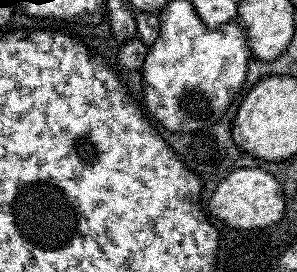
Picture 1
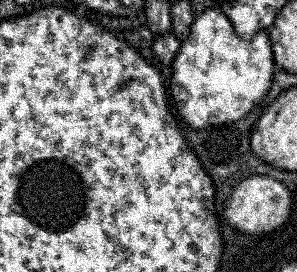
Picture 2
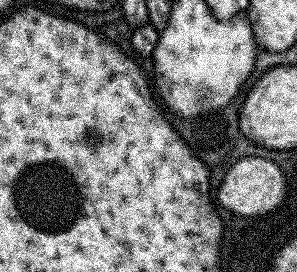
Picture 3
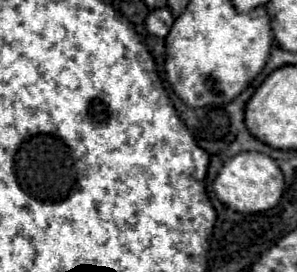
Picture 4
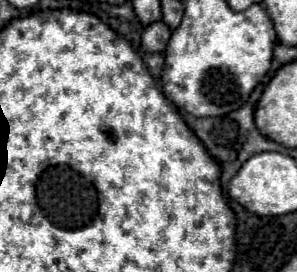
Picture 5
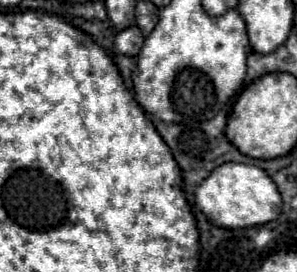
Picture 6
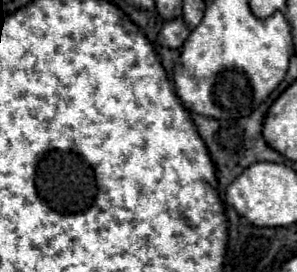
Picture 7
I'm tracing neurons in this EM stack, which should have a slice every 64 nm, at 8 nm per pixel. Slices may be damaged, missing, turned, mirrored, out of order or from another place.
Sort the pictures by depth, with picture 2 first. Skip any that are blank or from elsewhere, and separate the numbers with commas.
2, 3, 4, 1, 5, 7, 6

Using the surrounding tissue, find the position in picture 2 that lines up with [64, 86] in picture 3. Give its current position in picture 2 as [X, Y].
[80, 87]

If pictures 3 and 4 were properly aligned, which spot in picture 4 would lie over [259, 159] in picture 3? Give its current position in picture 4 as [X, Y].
[258, 155]

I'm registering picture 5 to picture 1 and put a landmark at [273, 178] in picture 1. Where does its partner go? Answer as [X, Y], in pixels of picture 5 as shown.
[294, 163]

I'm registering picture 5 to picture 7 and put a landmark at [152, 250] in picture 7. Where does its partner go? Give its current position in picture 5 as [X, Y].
[163, 255]

